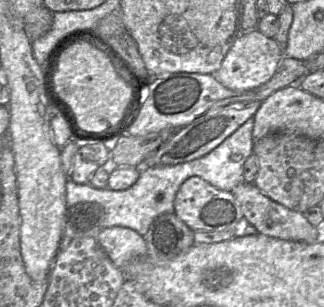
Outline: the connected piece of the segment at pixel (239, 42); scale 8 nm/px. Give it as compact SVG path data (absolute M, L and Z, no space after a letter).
M257 28L242 32L229 49L222 64L213 75L225 88L244 92L267 83L275 74L283 52L274 38L268 38Z

